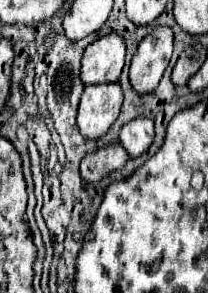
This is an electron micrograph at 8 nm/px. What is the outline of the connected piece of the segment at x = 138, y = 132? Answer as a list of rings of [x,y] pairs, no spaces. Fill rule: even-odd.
[[[135,118],[119,130],[119,140],[127,148],[131,158],[137,158],[147,152],[153,142],[153,120],[151,118]]]

